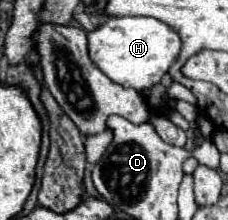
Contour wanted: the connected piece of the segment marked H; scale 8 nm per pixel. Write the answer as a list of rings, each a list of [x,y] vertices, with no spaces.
[[[110,17],[88,33],[92,61],[114,81],[136,91],[156,85],[178,59],[182,39],[176,29],[154,17]]]

